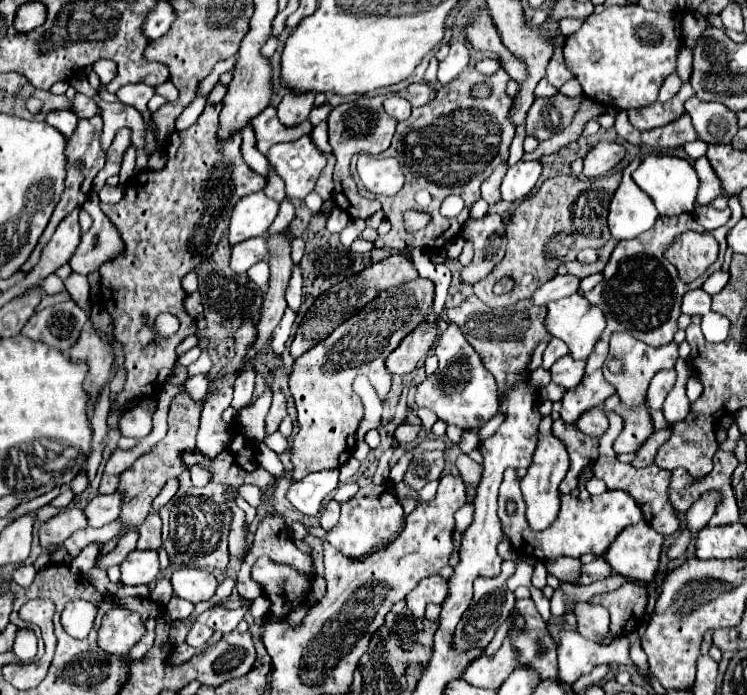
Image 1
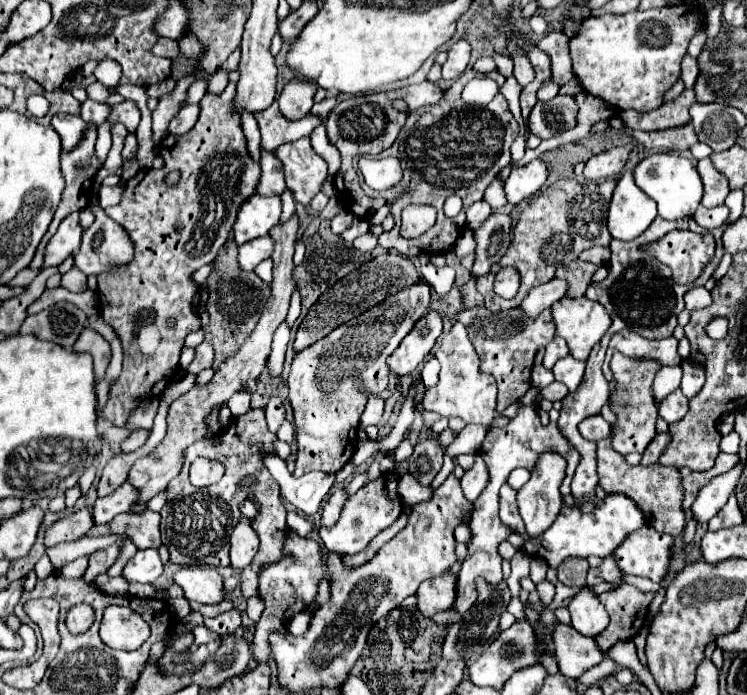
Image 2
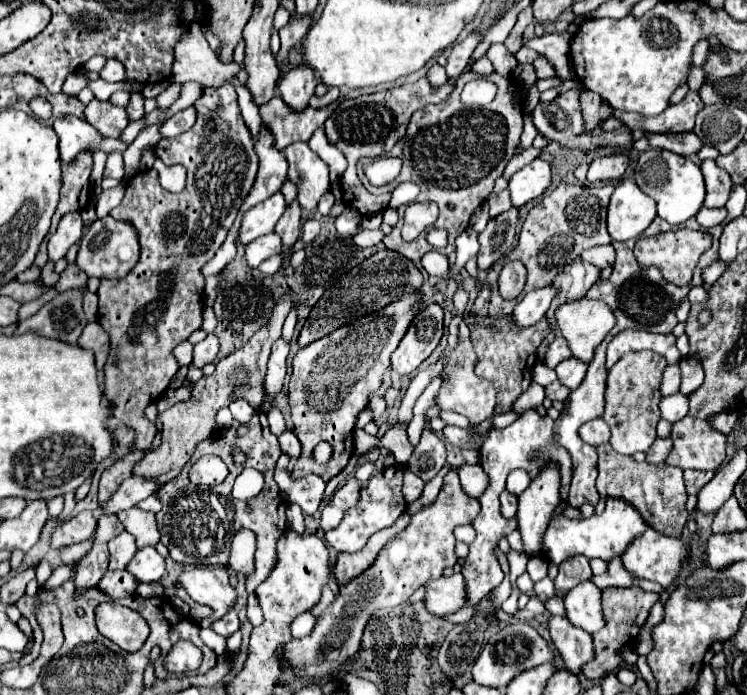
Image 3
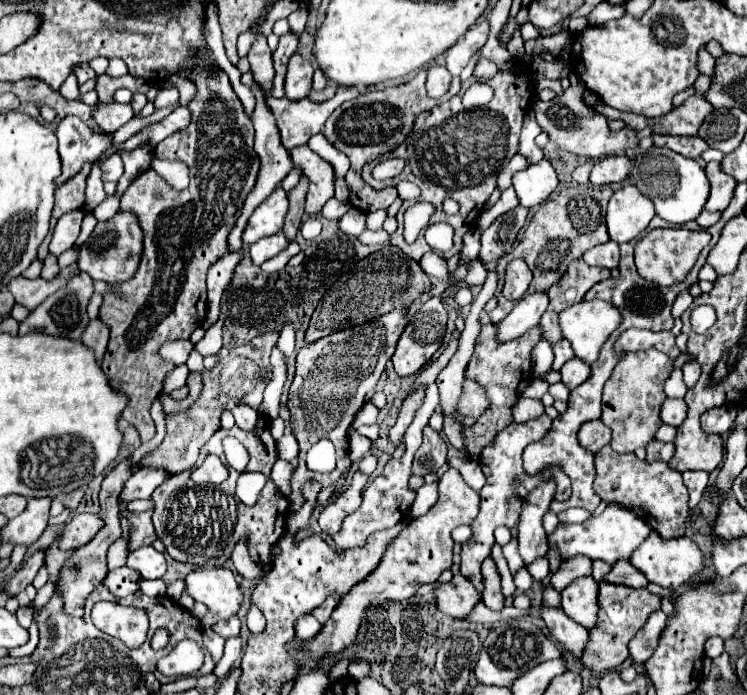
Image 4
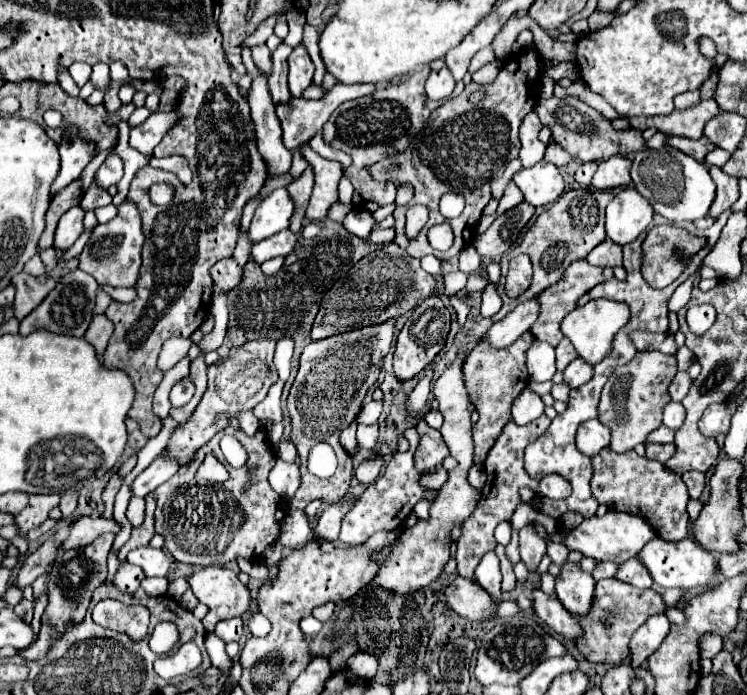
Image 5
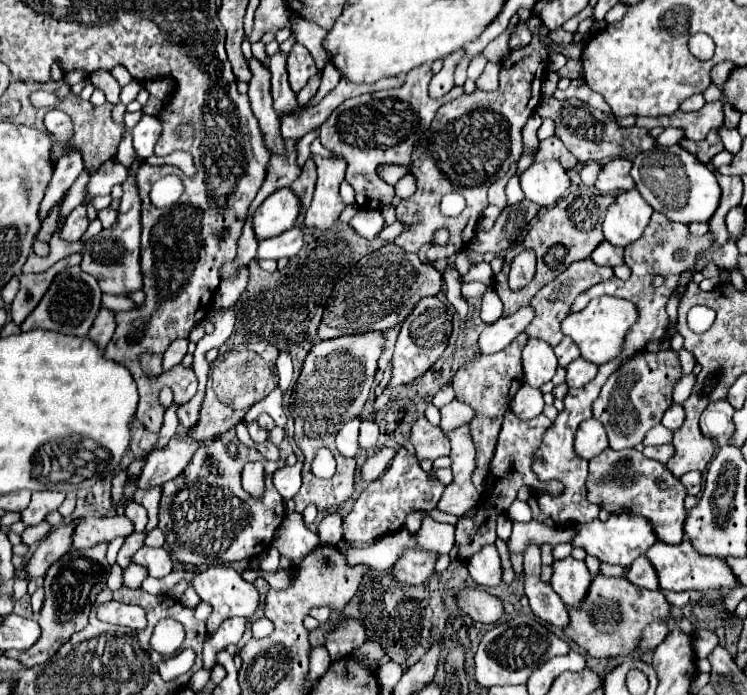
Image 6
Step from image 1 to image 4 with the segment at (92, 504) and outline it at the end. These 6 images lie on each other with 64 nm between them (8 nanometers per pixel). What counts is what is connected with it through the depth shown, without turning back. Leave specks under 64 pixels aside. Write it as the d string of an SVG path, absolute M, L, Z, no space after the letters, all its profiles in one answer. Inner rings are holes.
M140 468L136 470L126 482L124 482L124 488L118 496L118 500L122 504L128 504L132 500L138 500L138 498L150 498L152 492L168 478L166 472L162 470L156 470L156 468Z

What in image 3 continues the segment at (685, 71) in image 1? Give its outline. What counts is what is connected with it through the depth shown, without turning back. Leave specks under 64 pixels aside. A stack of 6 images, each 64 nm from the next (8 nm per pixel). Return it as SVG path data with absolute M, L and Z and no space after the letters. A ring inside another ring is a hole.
M690 64L690 70L688 70L688 80L686 80L686 84L690 86L690 90L698 92L698 88L702 86L702 82L704 82L704 70L700 70L700 68L696 68L694 64Z

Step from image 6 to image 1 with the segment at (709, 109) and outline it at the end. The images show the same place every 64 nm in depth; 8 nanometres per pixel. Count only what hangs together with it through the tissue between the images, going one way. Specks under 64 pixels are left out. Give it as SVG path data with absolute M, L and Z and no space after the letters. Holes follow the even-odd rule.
M684 82L678 90L678 94L664 102L664 104L650 104L648 108L632 108L628 110L628 118L630 118L630 124L638 130L650 130L650 128L658 128L658 126L664 126L672 120L676 120L678 116L684 114L684 102L688 98L692 98L694 92L692 92L692 86L690 82Z

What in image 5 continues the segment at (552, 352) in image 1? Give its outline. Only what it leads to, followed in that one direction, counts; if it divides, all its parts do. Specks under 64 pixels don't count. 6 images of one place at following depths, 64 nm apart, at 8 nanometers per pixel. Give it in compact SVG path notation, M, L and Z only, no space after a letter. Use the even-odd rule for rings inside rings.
M564 338L558 346L556 346L556 370L564 370L574 358L578 358L578 352L574 350L572 342L568 338Z

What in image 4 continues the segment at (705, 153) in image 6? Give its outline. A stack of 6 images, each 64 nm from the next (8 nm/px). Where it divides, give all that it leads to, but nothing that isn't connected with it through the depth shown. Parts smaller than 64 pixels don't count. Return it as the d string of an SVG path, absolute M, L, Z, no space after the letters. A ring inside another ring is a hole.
M652 134L654 138L654 146L660 148L670 148L682 156L688 158L698 158L708 144L704 144L704 140L700 136L660 136L660 134Z

